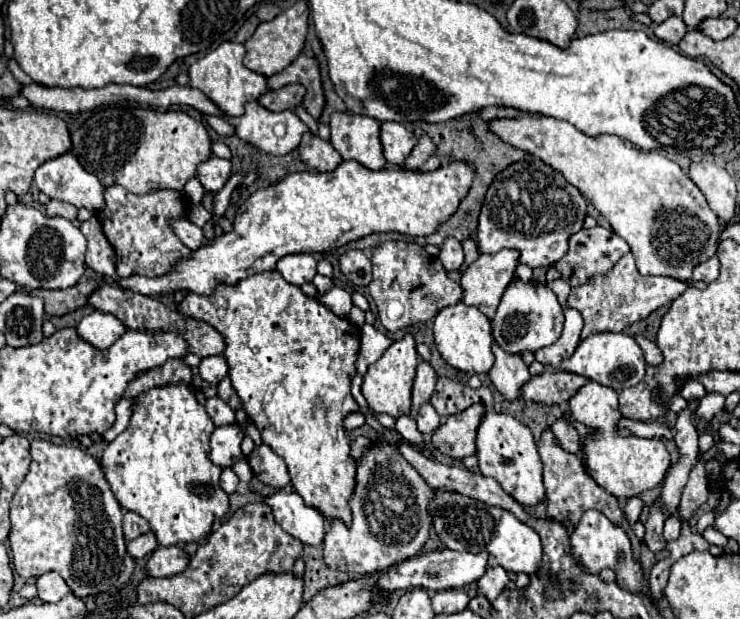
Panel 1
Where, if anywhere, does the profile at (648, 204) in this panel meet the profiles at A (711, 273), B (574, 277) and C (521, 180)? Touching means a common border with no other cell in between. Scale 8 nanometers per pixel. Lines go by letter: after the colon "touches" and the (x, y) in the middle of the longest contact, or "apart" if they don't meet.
A: touches (698, 264)
B: touches (621, 237)
C: touches (562, 175)

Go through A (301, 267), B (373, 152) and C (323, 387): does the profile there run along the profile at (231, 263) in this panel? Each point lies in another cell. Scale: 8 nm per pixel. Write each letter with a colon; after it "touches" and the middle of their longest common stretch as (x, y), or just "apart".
A: touches (293, 254)
B: touches (365, 166)
C: touches (230, 284)

